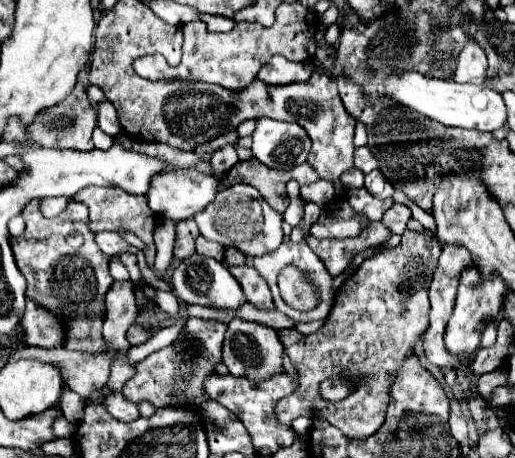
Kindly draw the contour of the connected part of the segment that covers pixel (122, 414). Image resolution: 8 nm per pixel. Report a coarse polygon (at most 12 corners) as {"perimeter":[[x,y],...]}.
{"perimeter":[[120,392],[104,400],[108,414],[120,422],[140,416],[138,406]]}

